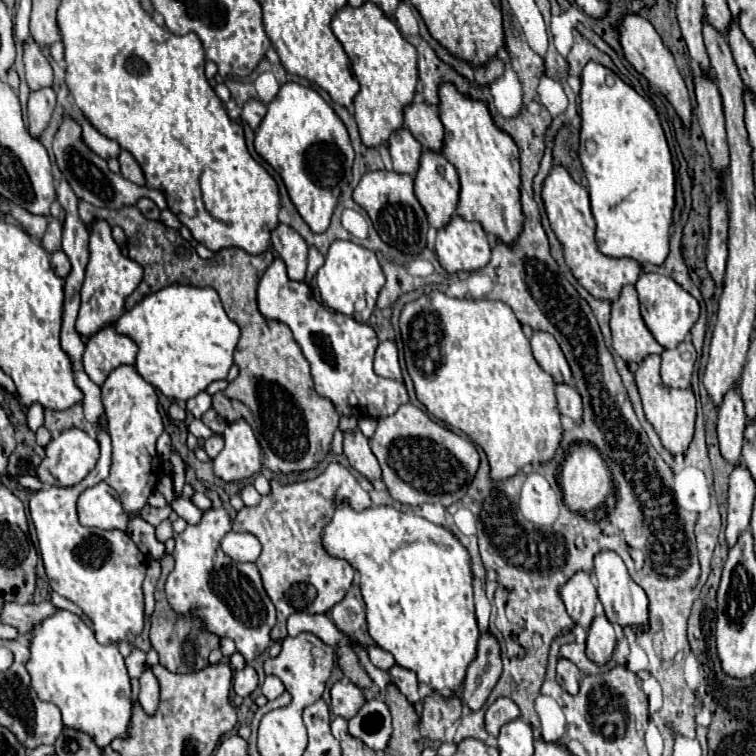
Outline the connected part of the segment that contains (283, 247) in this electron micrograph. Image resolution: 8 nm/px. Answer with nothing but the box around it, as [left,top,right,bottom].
[272,223,308,281]

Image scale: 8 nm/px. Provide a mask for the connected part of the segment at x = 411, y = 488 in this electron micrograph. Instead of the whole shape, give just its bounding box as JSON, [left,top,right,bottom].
[370,403,478,507]

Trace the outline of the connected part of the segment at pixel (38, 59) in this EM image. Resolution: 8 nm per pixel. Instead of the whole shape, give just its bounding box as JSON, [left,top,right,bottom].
[22,37,52,91]

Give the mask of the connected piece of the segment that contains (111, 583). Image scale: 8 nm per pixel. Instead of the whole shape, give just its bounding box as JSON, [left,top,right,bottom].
[30,431,146,643]

